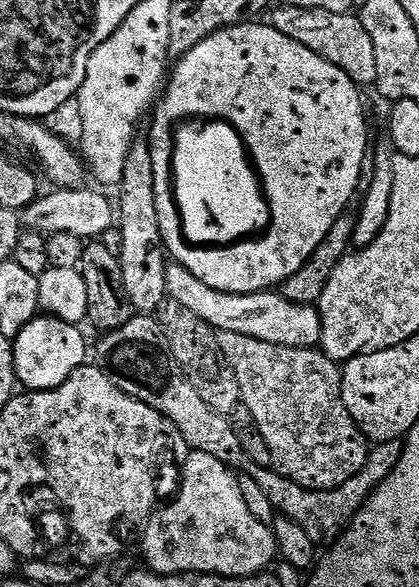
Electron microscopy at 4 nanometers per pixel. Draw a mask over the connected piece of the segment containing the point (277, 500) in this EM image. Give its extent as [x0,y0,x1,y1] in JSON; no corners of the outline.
[247,440,402,546]

